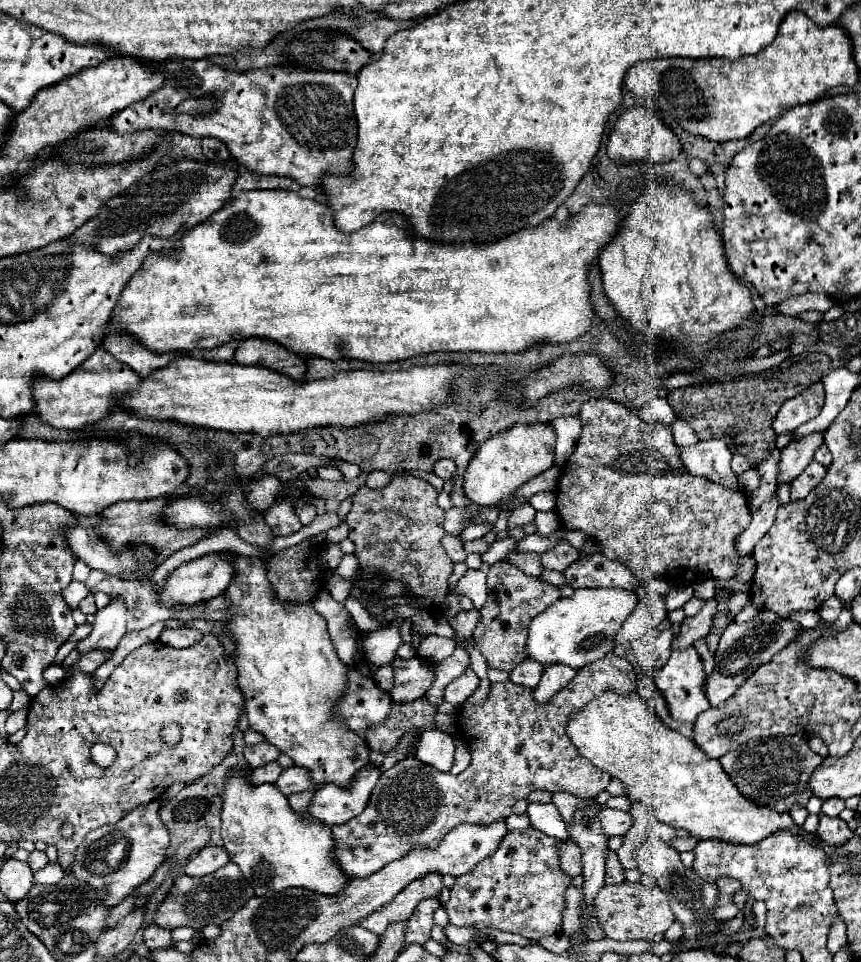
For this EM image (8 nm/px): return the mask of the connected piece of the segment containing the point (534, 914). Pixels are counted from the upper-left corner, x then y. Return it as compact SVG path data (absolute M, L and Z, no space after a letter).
M526 828L524 832L510 832L494 856L486 856L474 872L466 872L456 878L456 884L450 888L450 900L444 904L444 910L450 918L450 924L458 928L478 928L474 942L484 942L488 938L488 928L502 932L514 932L528 940L540 940L562 932L562 916L566 910L564 890L570 884L570 878L560 870L560 840L546 836L536 828Z

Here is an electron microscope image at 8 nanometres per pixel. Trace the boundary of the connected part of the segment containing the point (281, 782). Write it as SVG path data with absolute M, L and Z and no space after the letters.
M292 766L292 768L286 768L280 778L276 780L276 786L280 788L282 794L290 796L290 794L296 794L296 792L302 792L302 790L318 790L320 786L314 784L310 780L310 772L306 772L306 768L298 768L298 766Z

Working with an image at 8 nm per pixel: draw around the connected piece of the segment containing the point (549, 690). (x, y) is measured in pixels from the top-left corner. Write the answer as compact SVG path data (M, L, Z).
M550 664L550 668L544 668L544 674L540 678L540 684L534 688L534 698L538 702L550 700L574 676L576 676L576 670L574 668L566 668L564 664Z

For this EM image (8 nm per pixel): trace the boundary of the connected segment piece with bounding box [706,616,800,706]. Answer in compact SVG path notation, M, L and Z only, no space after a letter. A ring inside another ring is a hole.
M758 616L752 622L730 624L720 638L720 644L714 656L716 666L706 684L706 696L710 704L718 706L726 702L730 696L734 696L734 692L758 670L758 666L770 662L784 646L788 646L798 636L798 632L800 632L798 624L794 624L794 620L788 620L788 618L776 618L774 622L768 624Z

